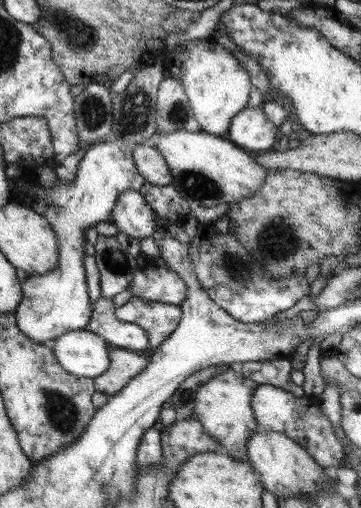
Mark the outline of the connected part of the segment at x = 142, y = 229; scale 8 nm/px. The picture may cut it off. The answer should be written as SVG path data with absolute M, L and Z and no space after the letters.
M128 190L118 196L109 215L120 233L136 239L150 238L156 227L155 211L138 190Z

